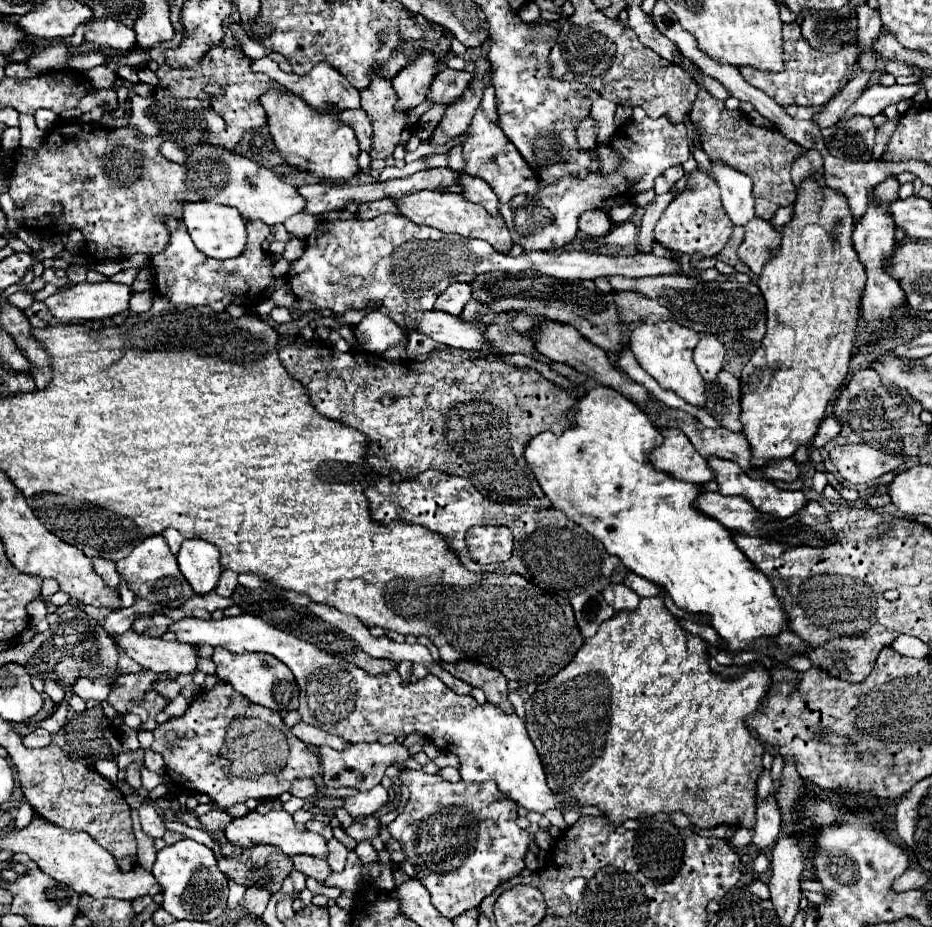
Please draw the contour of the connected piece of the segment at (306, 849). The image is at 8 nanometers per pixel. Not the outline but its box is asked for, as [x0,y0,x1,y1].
[224,810,328,858]

